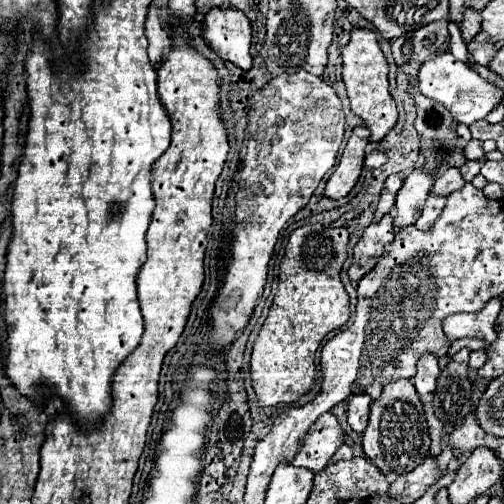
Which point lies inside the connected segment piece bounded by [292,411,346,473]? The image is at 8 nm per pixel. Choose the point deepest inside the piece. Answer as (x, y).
(326, 435)

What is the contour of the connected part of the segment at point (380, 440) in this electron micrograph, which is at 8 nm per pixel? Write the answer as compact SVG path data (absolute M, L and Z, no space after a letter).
M400 379L384 385L380 401L374 401L370 407L368 429L362 433L362 449L366 457L370 457L374 465L386 473L388 471L408 473L424 461L430 449L428 423L422 401L410 379Z

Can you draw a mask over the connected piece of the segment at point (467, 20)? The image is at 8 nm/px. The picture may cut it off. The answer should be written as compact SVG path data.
M474 9L464 11L464 17L460 21L460 31L462 31L464 41L470 41L480 31L480 23L482 23L482 17L478 11L474 11Z

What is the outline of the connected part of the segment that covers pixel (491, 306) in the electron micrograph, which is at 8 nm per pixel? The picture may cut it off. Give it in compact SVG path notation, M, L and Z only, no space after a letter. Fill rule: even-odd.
M496 297L488 301L480 313L456 313L444 319L444 333L448 337L448 343L454 345L458 339L464 337L476 337L486 343L493 343L497 339L497 332L494 331L496 315L502 307L502 297Z

